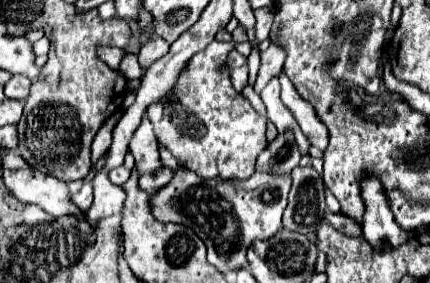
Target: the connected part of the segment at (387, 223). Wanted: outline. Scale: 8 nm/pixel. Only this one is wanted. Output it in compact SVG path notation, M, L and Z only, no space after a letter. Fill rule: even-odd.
M365 177L361 182L361 197L365 201L363 233L367 241L377 247L397 247L411 237L411 233L397 225L391 207L387 205L387 195L377 177Z

